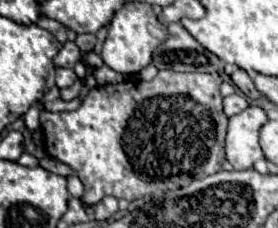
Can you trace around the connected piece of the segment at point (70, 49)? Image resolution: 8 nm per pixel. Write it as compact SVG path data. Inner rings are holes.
M67 42L67 44L59 50L59 54L53 58L53 64L55 64L55 66L63 66L63 68L73 68L73 66L79 62L79 56L81 56L81 52L79 52L77 44Z

